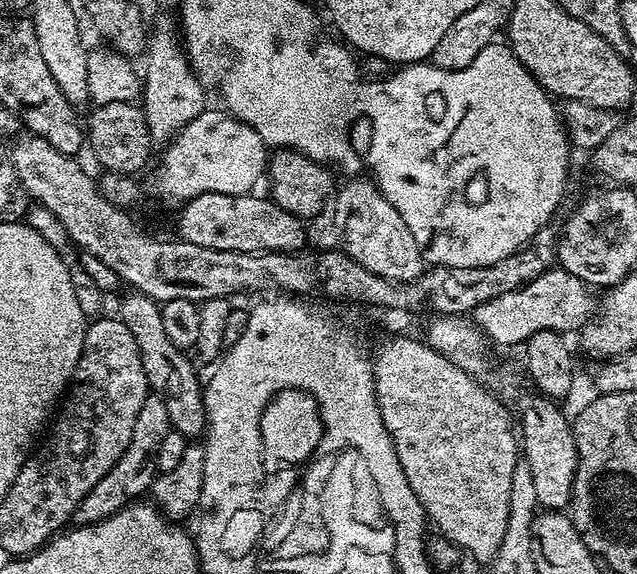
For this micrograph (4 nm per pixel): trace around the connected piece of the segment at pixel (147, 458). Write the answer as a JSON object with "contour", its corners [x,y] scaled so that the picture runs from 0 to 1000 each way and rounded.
{"contour":[[[231,685],[226,706],[214,725],[214,739],[207,744],[207,767],[201,767],[201,780],[195,780],[195,794],[188,794],[188,801],[182,801],[182,808],[170,815],[170,824],[160,834],[151,836],[144,857],[138,857],[132,871],[126,871],[113,904],[115,915],[143,916],[162,909],[193,889],[196,882],[218,873],[224,866],[223,859],[228,854],[231,859],[240,848],[242,834],[250,828],[245,787],[251,787],[251,774],[268,747],[264,711],[257,697],[248,686]]]}

